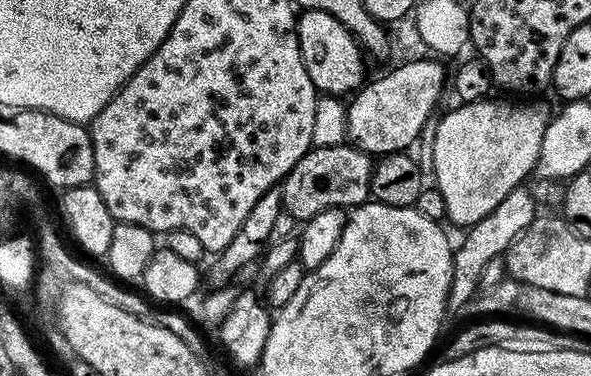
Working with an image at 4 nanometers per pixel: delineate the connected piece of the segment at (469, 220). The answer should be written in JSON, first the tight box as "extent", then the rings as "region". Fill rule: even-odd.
{"extent":[433,100,552,228],"region":[[[483,100],[481,102],[464,102],[455,105],[455,110],[450,110],[442,119],[437,119],[438,127],[434,130],[434,182],[433,185],[444,196],[444,204],[446,205],[446,218],[454,221],[461,228],[469,228],[474,226],[480,220],[484,220],[484,216],[488,216],[488,212],[492,212],[492,208],[496,208],[496,204],[500,204],[500,200],[504,200],[504,196],[508,196],[508,192],[512,192],[518,186],[523,185],[534,173],[534,166],[538,162],[541,150],[541,142],[544,140],[545,130],[548,128],[552,119],[551,112],[545,110],[542,106],[517,106],[514,102],[490,102],[491,100]]]}

